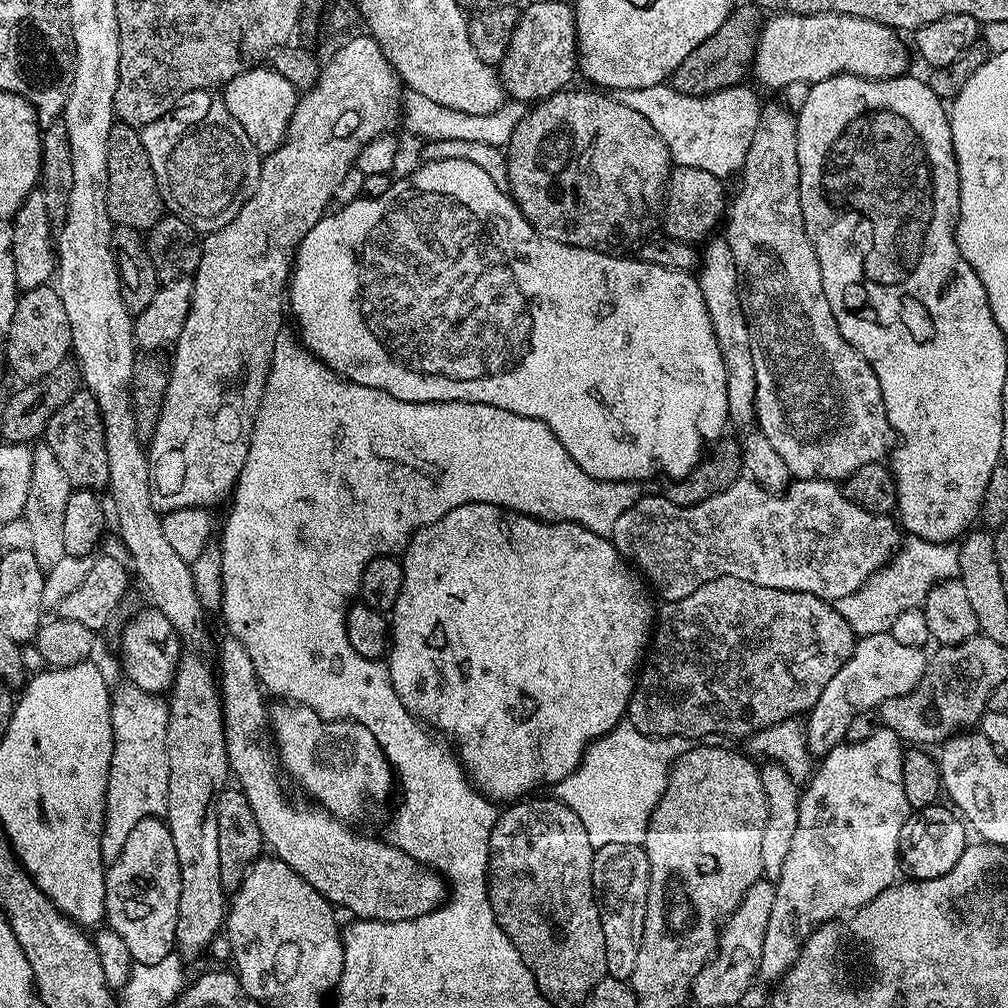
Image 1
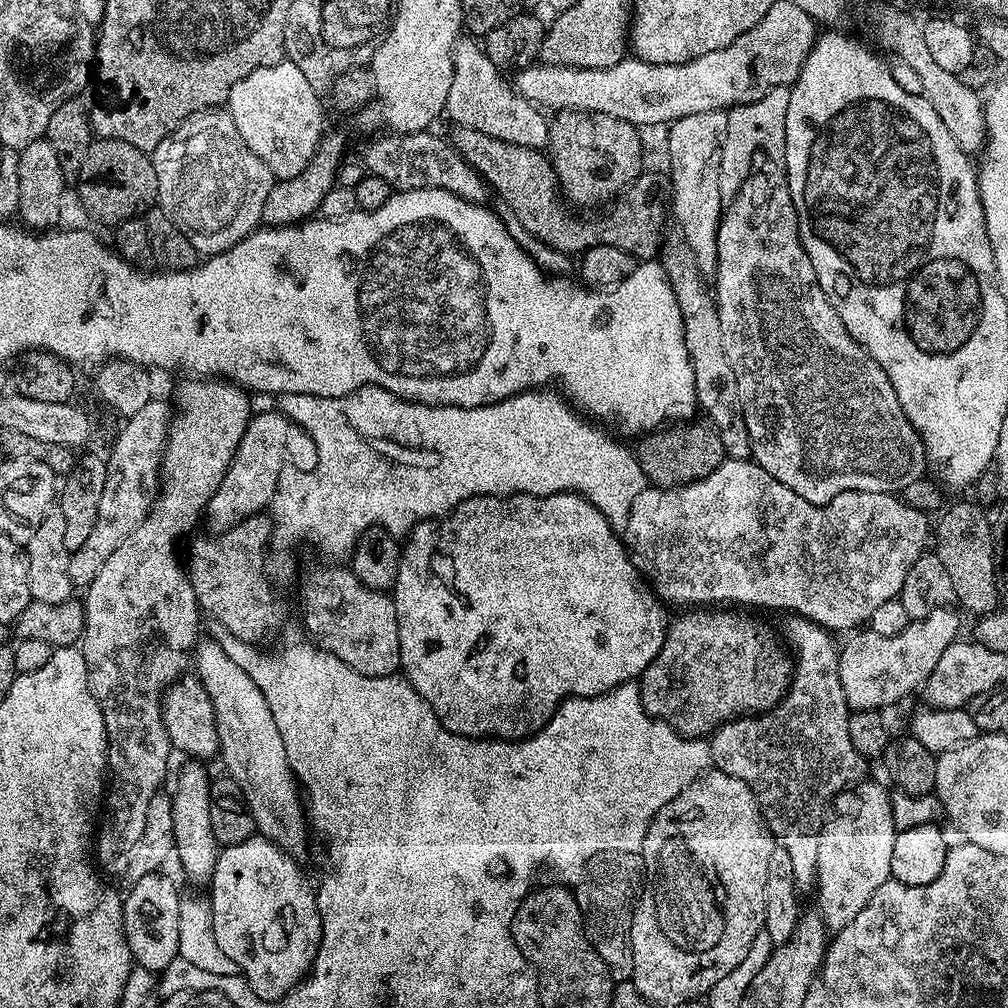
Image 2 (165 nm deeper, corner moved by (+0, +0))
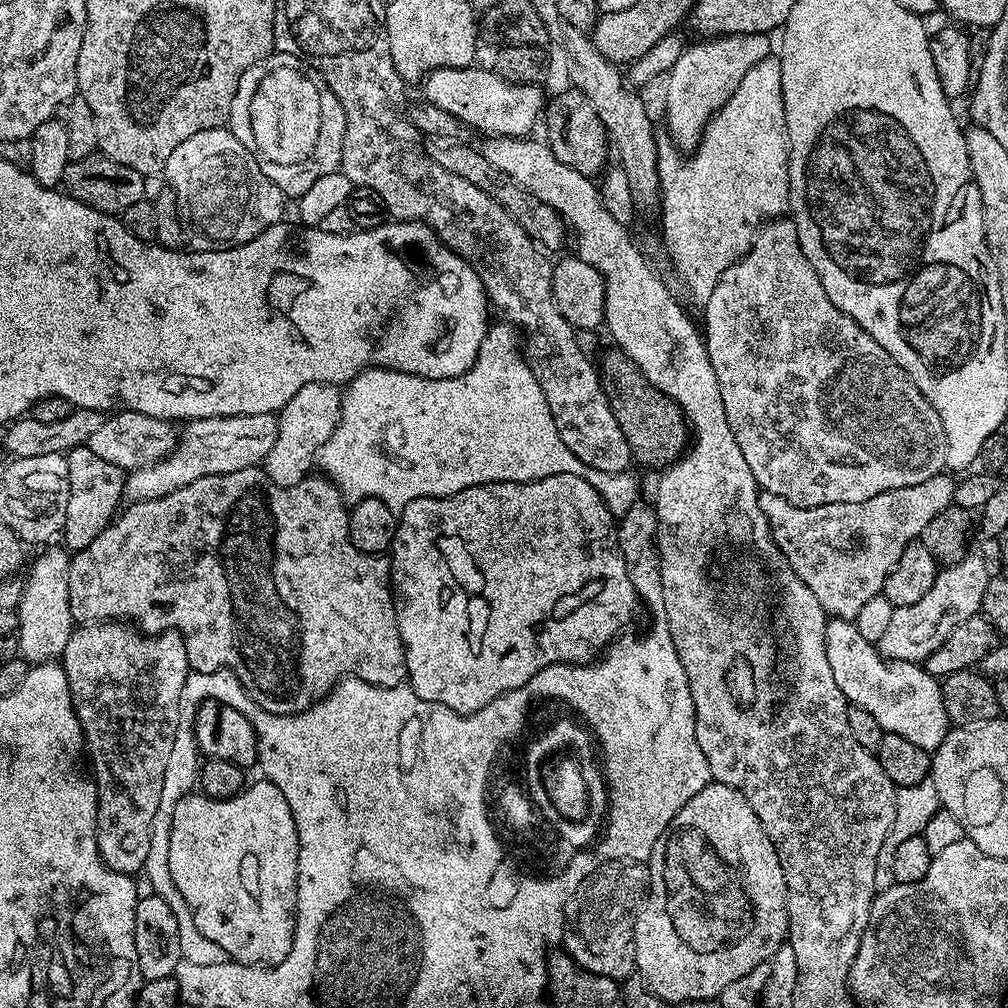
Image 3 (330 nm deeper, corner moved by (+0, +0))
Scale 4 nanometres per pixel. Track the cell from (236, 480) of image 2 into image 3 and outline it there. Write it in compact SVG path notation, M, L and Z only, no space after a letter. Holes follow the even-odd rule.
M307 384L280 409L276 445L262 465L278 486L294 486L313 471L322 446L330 442L330 434L334 434L340 421L341 395L341 389L335 384Z

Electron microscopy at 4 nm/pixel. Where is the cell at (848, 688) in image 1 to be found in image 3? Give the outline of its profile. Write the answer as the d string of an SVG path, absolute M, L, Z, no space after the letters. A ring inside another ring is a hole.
M976 550L969 551L956 564L941 567L936 573L934 586L930 586L922 602L914 602L914 606L893 608L890 626L883 632L878 645L880 655L885 660L924 662L942 646L955 627L983 609L989 579L990 571Z

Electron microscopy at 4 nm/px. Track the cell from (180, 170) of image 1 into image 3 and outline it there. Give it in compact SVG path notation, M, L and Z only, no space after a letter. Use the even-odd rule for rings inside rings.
M227 127L211 128L202 130L198 134L190 134L186 142L174 146L164 167L163 175L168 176L167 187L172 188L178 198L178 214L189 249L198 252L217 252L227 248L237 248L258 238L262 230L285 219L285 194L278 185L270 182L270 178L262 174L260 165L253 149L242 146L242 142L238 142L238 138L234 138L234 134Z

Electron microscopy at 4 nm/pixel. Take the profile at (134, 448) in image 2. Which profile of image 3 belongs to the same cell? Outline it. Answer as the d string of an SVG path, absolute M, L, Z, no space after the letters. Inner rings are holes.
M273 414L189 420L179 429L176 449L167 458L127 473L124 500L135 502L162 498L166 494L174 494L174 490L182 490L182 486L190 486L190 482L198 482L198 478L263 465L270 450L274 450L277 438L278 419Z

